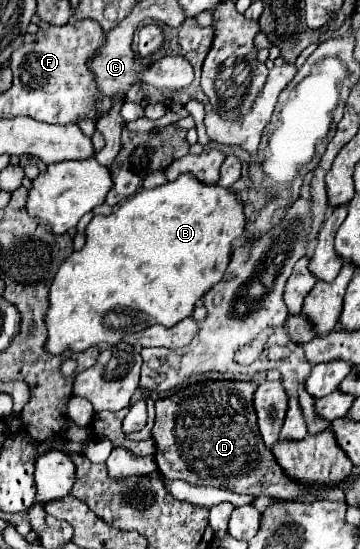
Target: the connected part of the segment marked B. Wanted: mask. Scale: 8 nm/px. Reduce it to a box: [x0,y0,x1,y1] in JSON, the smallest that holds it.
[45,174,243,354]

